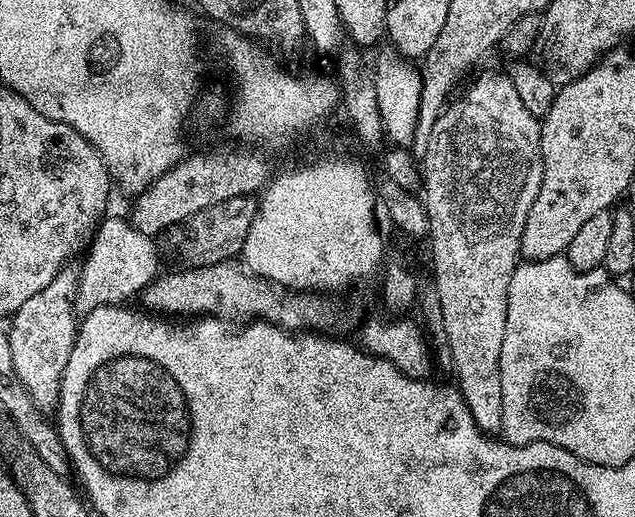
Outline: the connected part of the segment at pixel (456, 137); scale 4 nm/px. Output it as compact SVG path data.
M485 72L473 85L469 92L465 92L457 101L454 99L442 112L438 121L435 122L431 133L427 152L423 159L423 203L429 218L428 242L433 243L433 284L435 295L439 302L441 315L439 323L445 331L445 340L449 343L449 356L453 359L453 372L457 375L456 387L461 389L463 402L471 410L471 418L475 418L475 426L479 426L486 434L497 434L501 430L503 418L503 378L501 377L501 347L503 346L503 334L507 330L507 298L511 278L515 274L519 257L521 256L521 239L523 238L523 226L527 222L527 214L531 214L531 206L541 189L543 182L543 158L541 157L541 120L523 106L519 99L515 86L511 86L511 78L504 72Z

